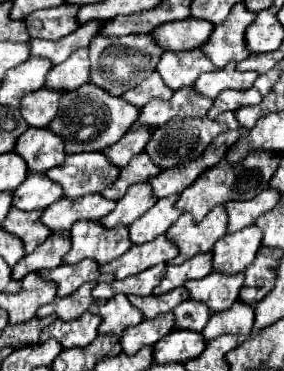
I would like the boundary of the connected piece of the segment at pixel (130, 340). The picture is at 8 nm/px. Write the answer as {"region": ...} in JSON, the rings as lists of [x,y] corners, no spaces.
{"region":[[[171,312],[159,314],[159,318],[151,318],[151,320],[145,318],[141,324],[123,330],[123,336],[121,336],[123,352],[125,352],[125,354],[135,354],[135,352],[141,350],[143,346],[153,346],[153,344],[159,342],[173,326],[175,326],[175,316],[173,316]]]}

